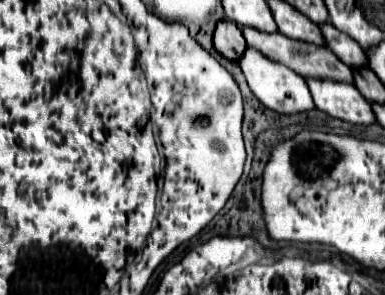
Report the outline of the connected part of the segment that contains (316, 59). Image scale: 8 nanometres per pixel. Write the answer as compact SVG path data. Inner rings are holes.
M243 28L245 40L251 48L255 48L257 52L261 52L263 56L291 68L293 72L297 72L303 78L317 78L317 80L333 80L333 82L347 82L353 84L353 70L343 64L329 48L319 48L307 42L299 42L299 40L291 40L283 34L265 34L265 32L257 32L255 28Z

